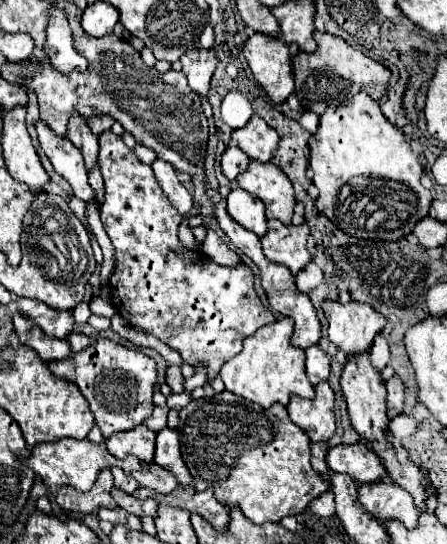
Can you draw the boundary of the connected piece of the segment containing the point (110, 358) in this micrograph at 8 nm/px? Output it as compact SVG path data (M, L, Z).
M100 339L86 351L72 355L70 359L48 363L48 369L56 377L72 381L82 391L82 395L90 403L90 411L104 439L110 439L112 433L118 431L130 431L142 425L142 421L152 415L156 363L142 351L132 351L114 341Z

